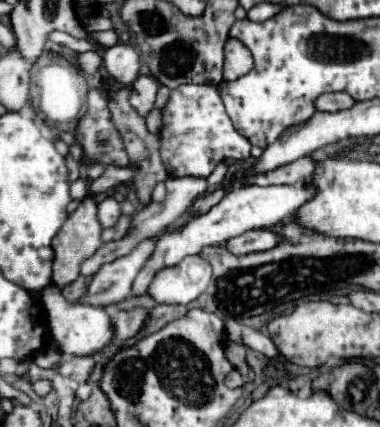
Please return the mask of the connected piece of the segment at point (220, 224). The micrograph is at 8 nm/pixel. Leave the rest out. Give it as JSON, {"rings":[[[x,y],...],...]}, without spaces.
{"rings":[[[302,182],[302,184],[282,184],[282,186],[256,186],[256,184],[250,184],[250,186],[234,188],[208,214],[198,216],[198,218],[190,218],[190,222],[184,224],[182,228],[166,232],[164,236],[160,236],[156,240],[154,256],[150,256],[150,260],[146,260],[146,264],[142,266],[142,272],[138,272],[138,276],[134,278],[132,296],[144,296],[148,292],[148,286],[150,286],[150,282],[152,282],[152,278],[154,278],[154,274],[158,270],[176,266],[184,256],[200,254],[200,250],[206,248],[206,246],[224,244],[232,236],[240,236],[246,230],[272,228],[272,226],[276,226],[276,224],[280,224],[284,220],[290,220],[290,216],[302,204],[312,200],[314,196],[316,196],[316,186],[308,184],[308,182]]]}

